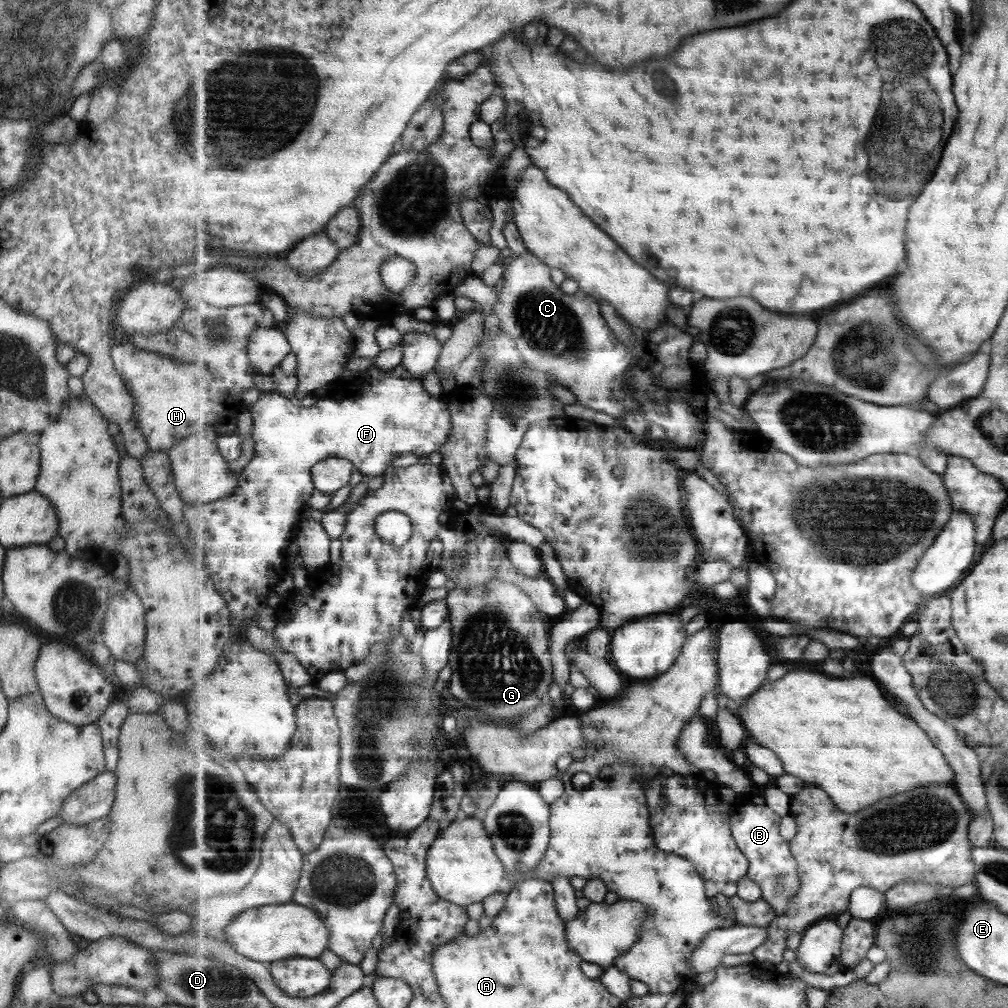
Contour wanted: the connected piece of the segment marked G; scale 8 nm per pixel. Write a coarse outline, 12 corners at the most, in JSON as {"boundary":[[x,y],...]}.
{"boundary":[[523,587],[445,599],[455,698],[521,720],[551,697],[550,631]]}

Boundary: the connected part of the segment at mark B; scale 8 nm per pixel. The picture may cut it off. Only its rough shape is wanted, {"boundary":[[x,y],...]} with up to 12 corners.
{"boundary":[[759,796],[731,811],[748,877],[778,916],[802,882],[782,816]]}

